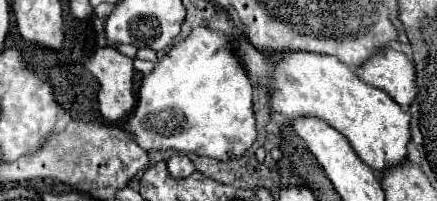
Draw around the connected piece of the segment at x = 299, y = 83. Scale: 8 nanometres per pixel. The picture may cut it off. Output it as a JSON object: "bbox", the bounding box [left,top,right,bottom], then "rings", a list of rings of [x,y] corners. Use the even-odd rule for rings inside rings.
{"bbox":[235,35,411,177],"rings":[[[245,35],[237,37],[235,45],[249,75],[255,75],[259,83],[273,91],[271,109],[275,113],[283,113],[287,119],[313,115],[327,121],[349,139],[355,153],[375,171],[377,177],[383,177],[387,169],[407,161],[407,145],[411,141],[409,111],[395,103],[385,91],[363,83],[351,67],[335,57],[303,51],[283,53],[281,57],[265,61],[265,55],[259,53]]]}

